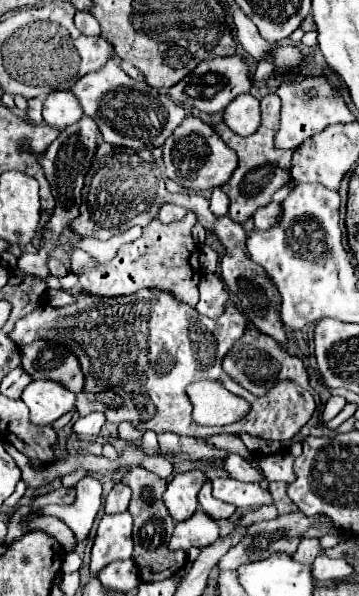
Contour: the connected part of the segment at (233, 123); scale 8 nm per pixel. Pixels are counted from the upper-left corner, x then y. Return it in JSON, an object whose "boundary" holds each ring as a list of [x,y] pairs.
{"boundary":[[[238,95],[224,109],[224,123],[238,135],[248,137],[260,127],[260,103],[254,95]]]}

